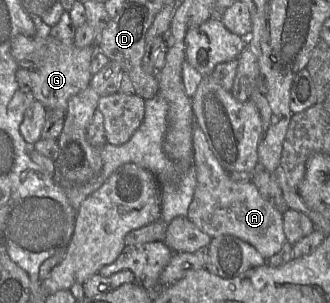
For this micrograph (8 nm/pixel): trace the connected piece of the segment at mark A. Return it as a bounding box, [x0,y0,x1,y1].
[188,125,286,260]

